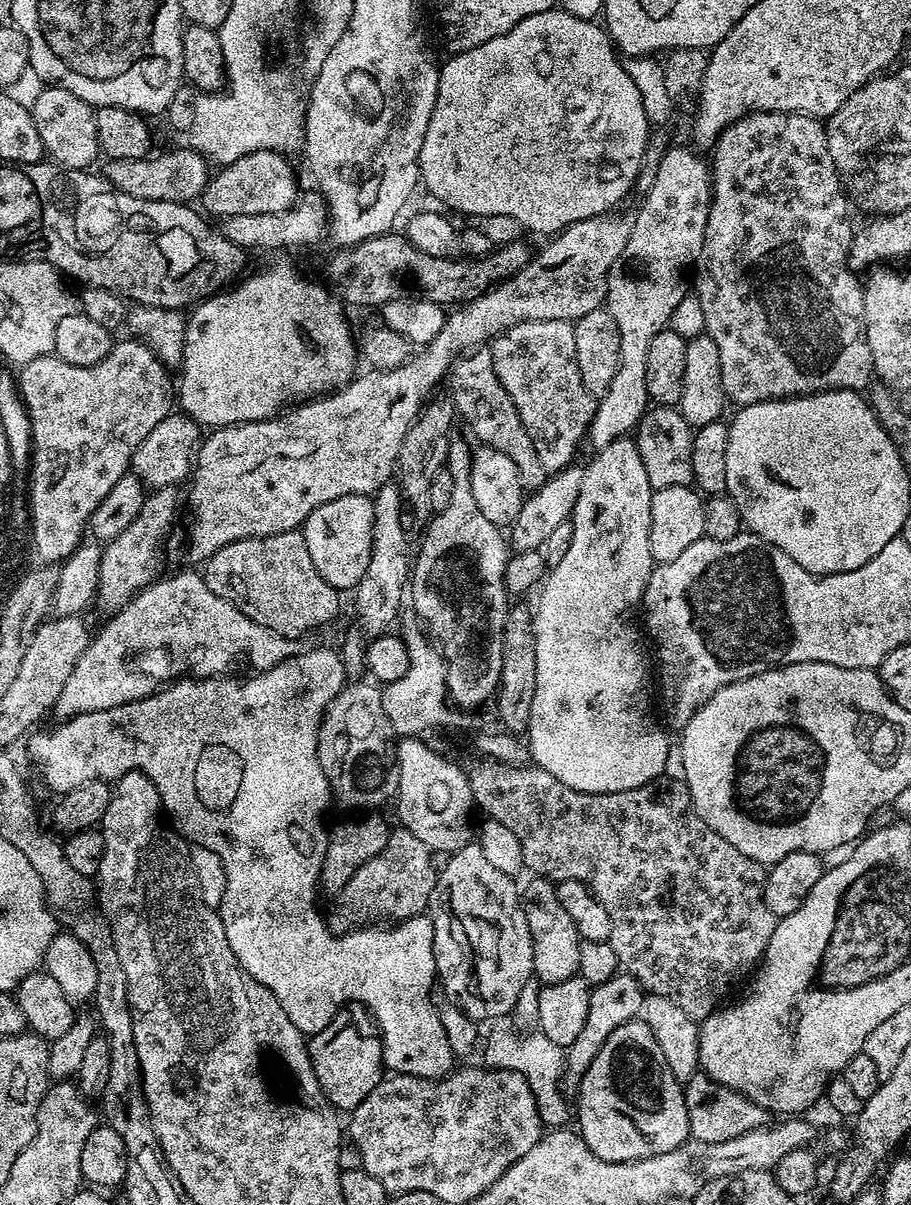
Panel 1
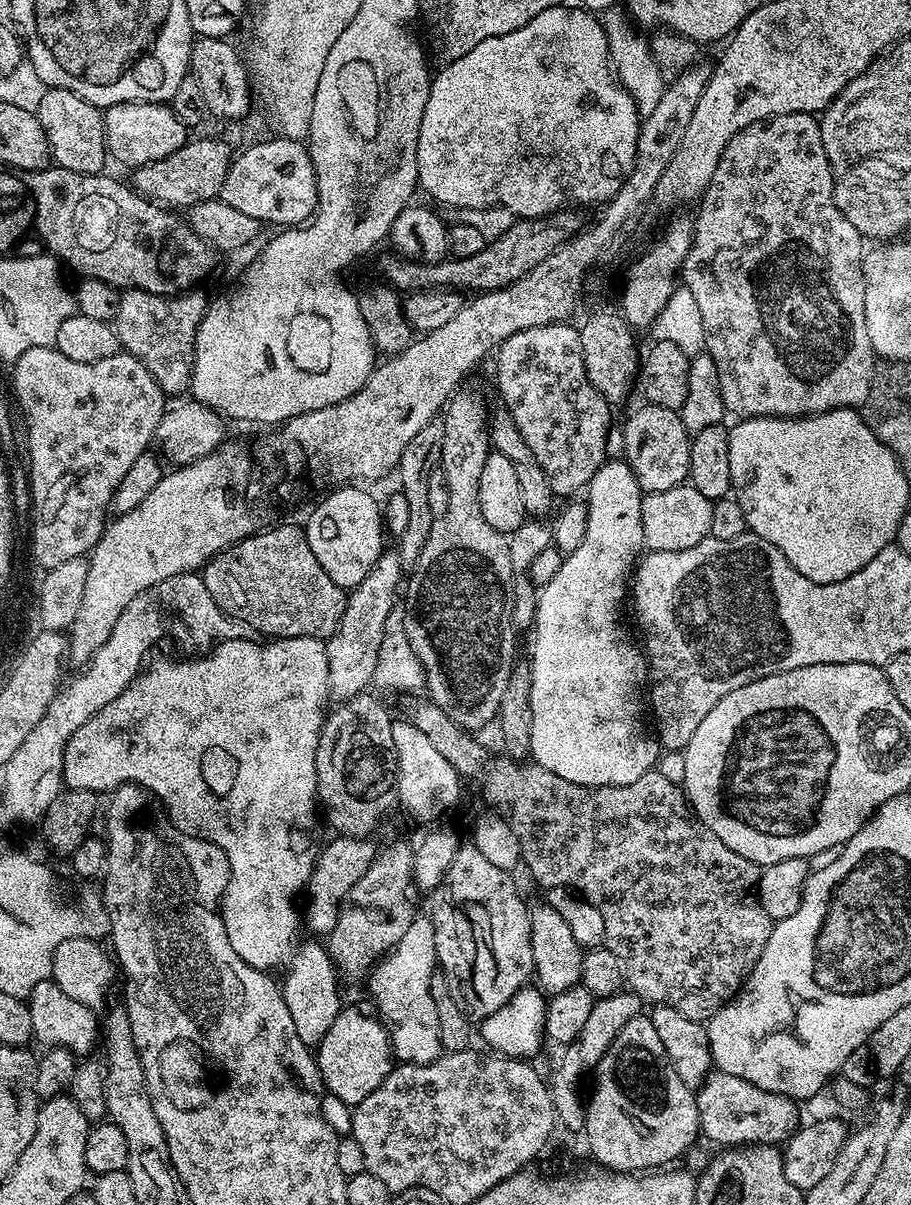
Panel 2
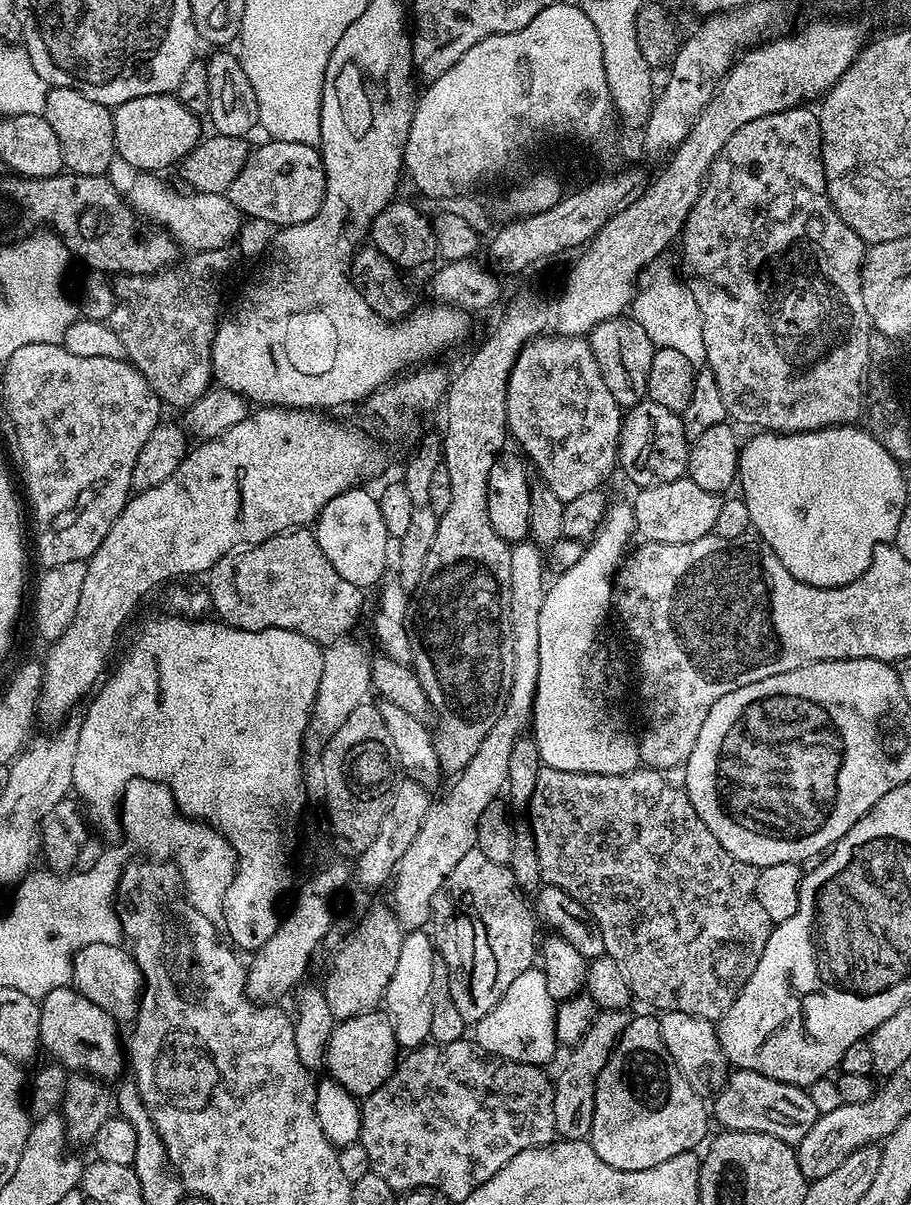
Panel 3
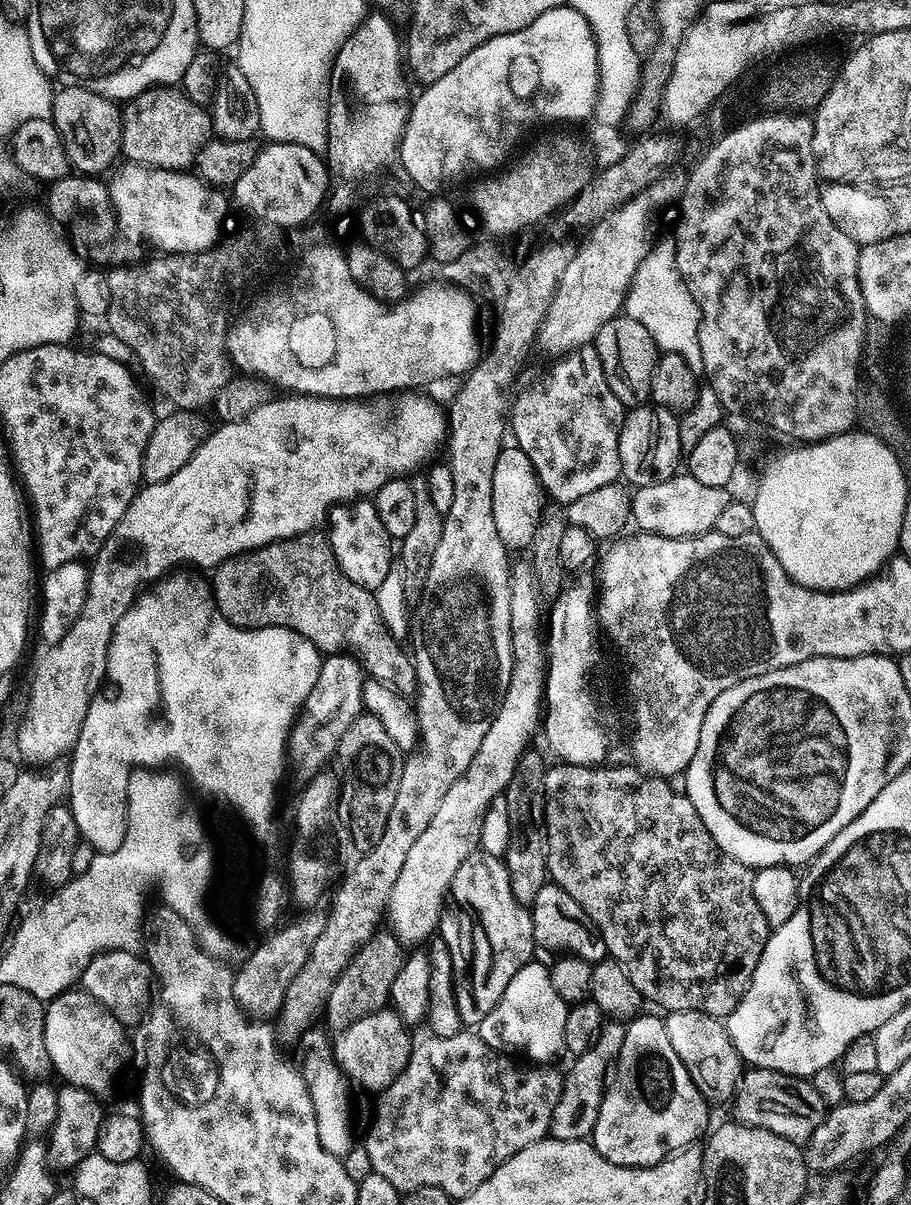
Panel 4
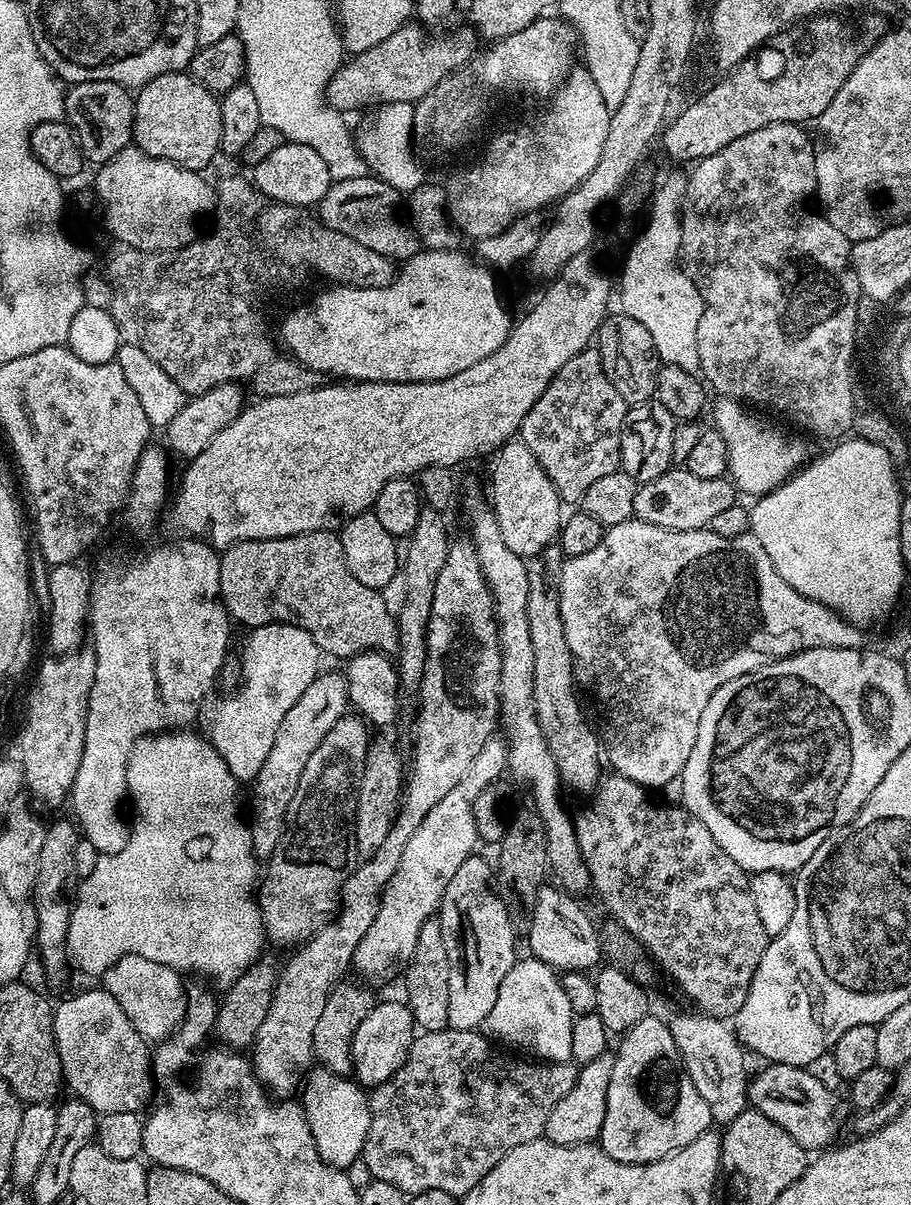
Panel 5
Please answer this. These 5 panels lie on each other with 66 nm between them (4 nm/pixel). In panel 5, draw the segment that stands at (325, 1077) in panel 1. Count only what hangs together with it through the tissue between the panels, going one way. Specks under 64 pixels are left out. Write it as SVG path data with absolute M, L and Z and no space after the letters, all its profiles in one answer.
M381 999L362 1018L362 1026L352 1039L352 1072L364 1086L375 1086L386 1082L406 1062L414 1039L414 1021L407 1003Z

